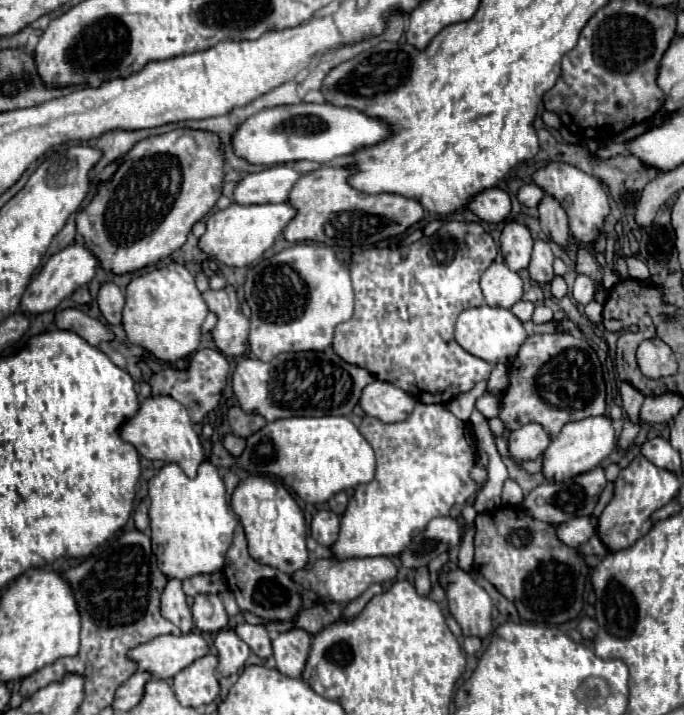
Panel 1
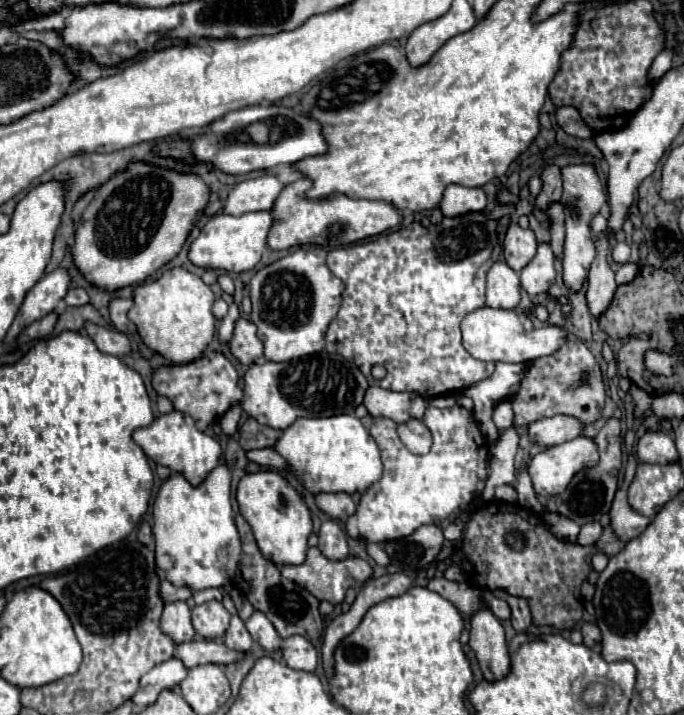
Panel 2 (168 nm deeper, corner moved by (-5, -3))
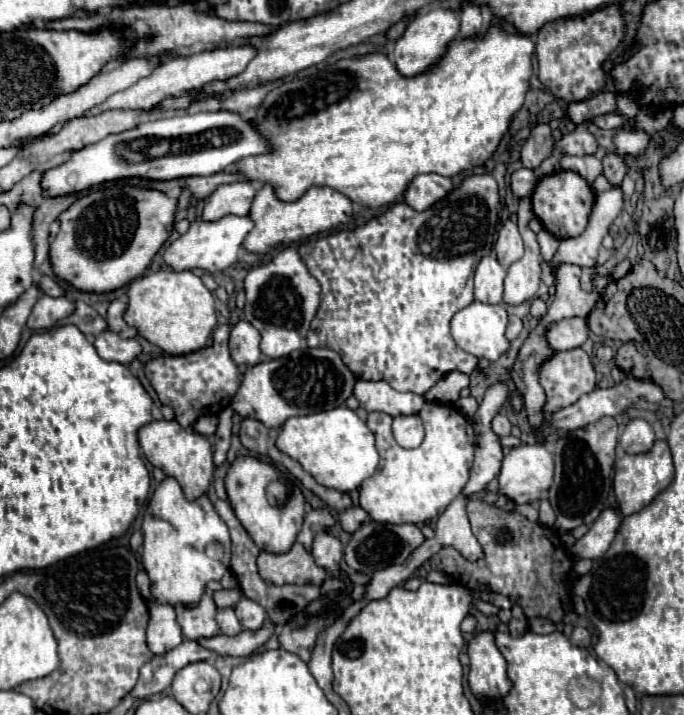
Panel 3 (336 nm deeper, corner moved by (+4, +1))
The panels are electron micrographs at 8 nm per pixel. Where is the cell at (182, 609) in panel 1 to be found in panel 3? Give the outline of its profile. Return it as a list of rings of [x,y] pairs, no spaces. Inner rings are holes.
[[[153,601],[149,607],[149,613],[151,613],[151,621],[147,627],[149,649],[155,655],[175,649],[183,641],[183,631],[181,631],[181,625],[177,623],[173,605]]]

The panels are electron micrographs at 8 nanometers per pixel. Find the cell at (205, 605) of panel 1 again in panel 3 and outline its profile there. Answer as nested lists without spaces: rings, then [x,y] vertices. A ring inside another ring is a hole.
[[[207,591],[203,593],[197,605],[177,609],[177,621],[187,639],[213,637],[219,633],[217,623],[215,623],[215,613],[217,613],[217,607],[215,607],[213,595]]]

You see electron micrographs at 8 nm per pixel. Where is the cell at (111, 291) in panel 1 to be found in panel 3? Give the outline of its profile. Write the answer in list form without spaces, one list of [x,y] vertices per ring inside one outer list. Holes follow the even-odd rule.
[[[119,299],[111,301],[111,305],[109,305],[109,309],[107,309],[107,325],[109,325],[111,331],[119,333],[119,335],[125,337],[125,339],[127,339],[127,337],[135,337],[137,331],[123,321],[123,311],[125,311],[125,303],[123,303],[123,301],[119,301]]]

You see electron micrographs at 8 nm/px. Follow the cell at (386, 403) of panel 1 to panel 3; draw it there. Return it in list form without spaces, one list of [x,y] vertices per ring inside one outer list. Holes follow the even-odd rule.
[[[357,381],[355,393],[359,405],[365,411],[381,411],[391,417],[397,415],[415,415],[419,413],[425,399],[417,393],[403,393],[393,389],[385,381]]]

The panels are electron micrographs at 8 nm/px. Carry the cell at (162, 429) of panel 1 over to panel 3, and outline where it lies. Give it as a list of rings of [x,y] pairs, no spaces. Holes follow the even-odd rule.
[[[175,419],[151,421],[151,423],[143,425],[137,435],[139,435],[139,445],[141,445],[147,461],[151,465],[163,469],[165,475],[177,479],[189,499],[197,499],[211,489],[215,465],[213,465],[213,449],[211,449],[211,443],[207,441],[207,437],[203,437],[195,431],[183,429]]]

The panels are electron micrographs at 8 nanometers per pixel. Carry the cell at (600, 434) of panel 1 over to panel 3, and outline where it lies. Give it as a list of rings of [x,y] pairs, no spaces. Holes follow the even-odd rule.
[[[519,445],[513,447],[501,463],[501,473],[499,473],[499,491],[503,495],[507,495],[509,499],[513,499],[515,503],[531,503],[535,499],[545,497],[545,493],[549,491],[549,487],[553,485],[553,453],[541,445]]]

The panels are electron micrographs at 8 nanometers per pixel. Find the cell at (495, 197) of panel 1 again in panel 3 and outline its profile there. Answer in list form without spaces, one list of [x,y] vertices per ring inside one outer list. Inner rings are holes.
[[[437,173],[421,175],[421,177],[413,179],[413,185],[409,185],[409,193],[405,193],[405,201],[415,211],[425,211],[433,203],[441,201],[453,189],[455,189],[455,185],[447,177],[441,177]]]

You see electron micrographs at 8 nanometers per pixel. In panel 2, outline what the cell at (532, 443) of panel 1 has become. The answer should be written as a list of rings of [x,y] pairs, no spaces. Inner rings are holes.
[[[558,415],[558,417],[540,419],[540,421],[532,423],[528,427],[528,437],[544,447],[552,447],[552,445],[572,441],[574,437],[578,437],[582,433],[582,427],[584,427],[582,421],[578,421],[576,417]]]

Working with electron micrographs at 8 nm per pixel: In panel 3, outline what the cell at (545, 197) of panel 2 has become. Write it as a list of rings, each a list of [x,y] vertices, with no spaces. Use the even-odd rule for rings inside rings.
[[[541,123],[537,127],[533,127],[527,143],[523,145],[521,149],[521,161],[523,161],[523,167],[527,169],[537,169],[543,159],[549,157],[553,149],[553,135],[551,135],[551,129],[549,125]]]

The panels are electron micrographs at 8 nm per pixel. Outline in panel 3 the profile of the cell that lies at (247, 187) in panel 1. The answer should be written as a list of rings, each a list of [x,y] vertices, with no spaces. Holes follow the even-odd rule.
[[[237,181],[237,183],[221,185],[207,199],[205,209],[203,209],[203,219],[217,221],[225,213],[249,215],[249,209],[251,209],[255,195],[257,195],[257,189],[251,181]]]

